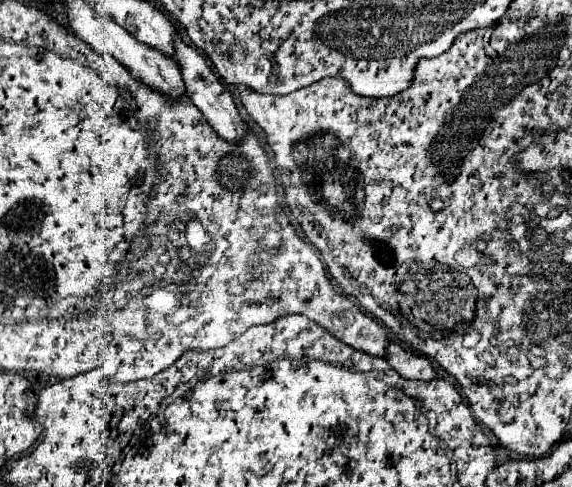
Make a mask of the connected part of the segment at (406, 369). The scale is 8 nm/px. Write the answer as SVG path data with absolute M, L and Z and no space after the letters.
M390 344L388 346L388 358L390 366L404 378L410 378L410 380L424 380L424 382L430 382L430 380L436 380L438 374L436 370L432 368L432 364L424 358L424 356L416 356L416 354L410 354L406 350L402 350L400 346L396 344Z

